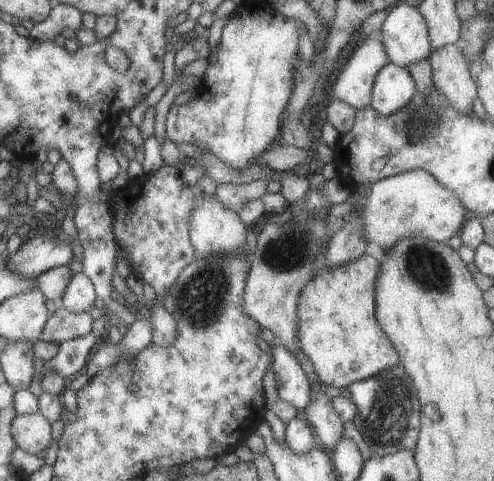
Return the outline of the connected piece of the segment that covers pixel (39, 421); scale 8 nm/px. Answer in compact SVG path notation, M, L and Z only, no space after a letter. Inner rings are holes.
M42 413L16 415L12 420L12 438L18 448L36 456L44 454L52 443L52 424Z

